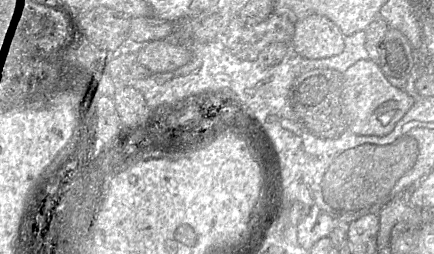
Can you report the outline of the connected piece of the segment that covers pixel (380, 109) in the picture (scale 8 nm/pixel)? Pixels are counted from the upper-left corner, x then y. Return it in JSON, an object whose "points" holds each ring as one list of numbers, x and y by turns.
{"points":[[371,59,359,60,343,73,343,113,347,121,347,129,358,135,389,134,414,103,415,99,404,90,393,86,378,63]]}

